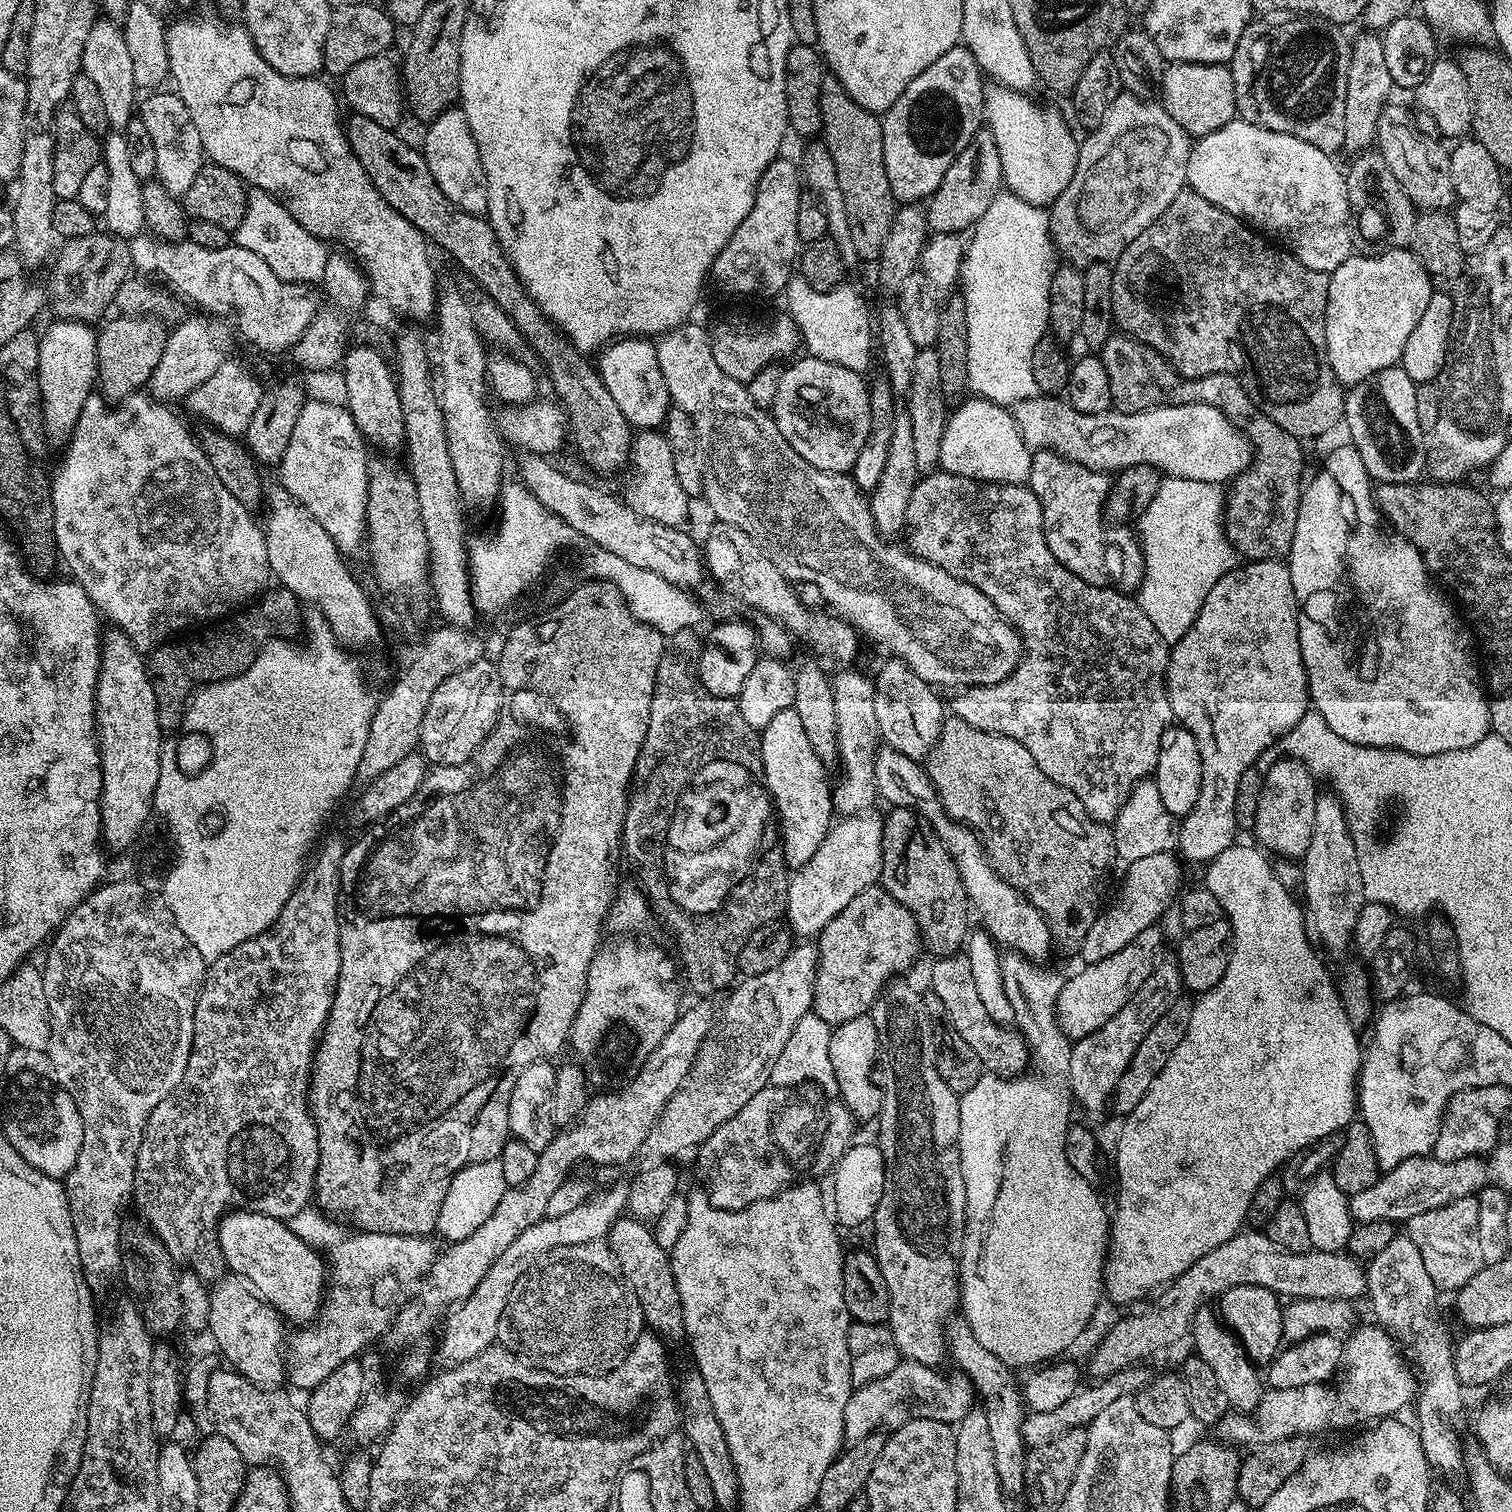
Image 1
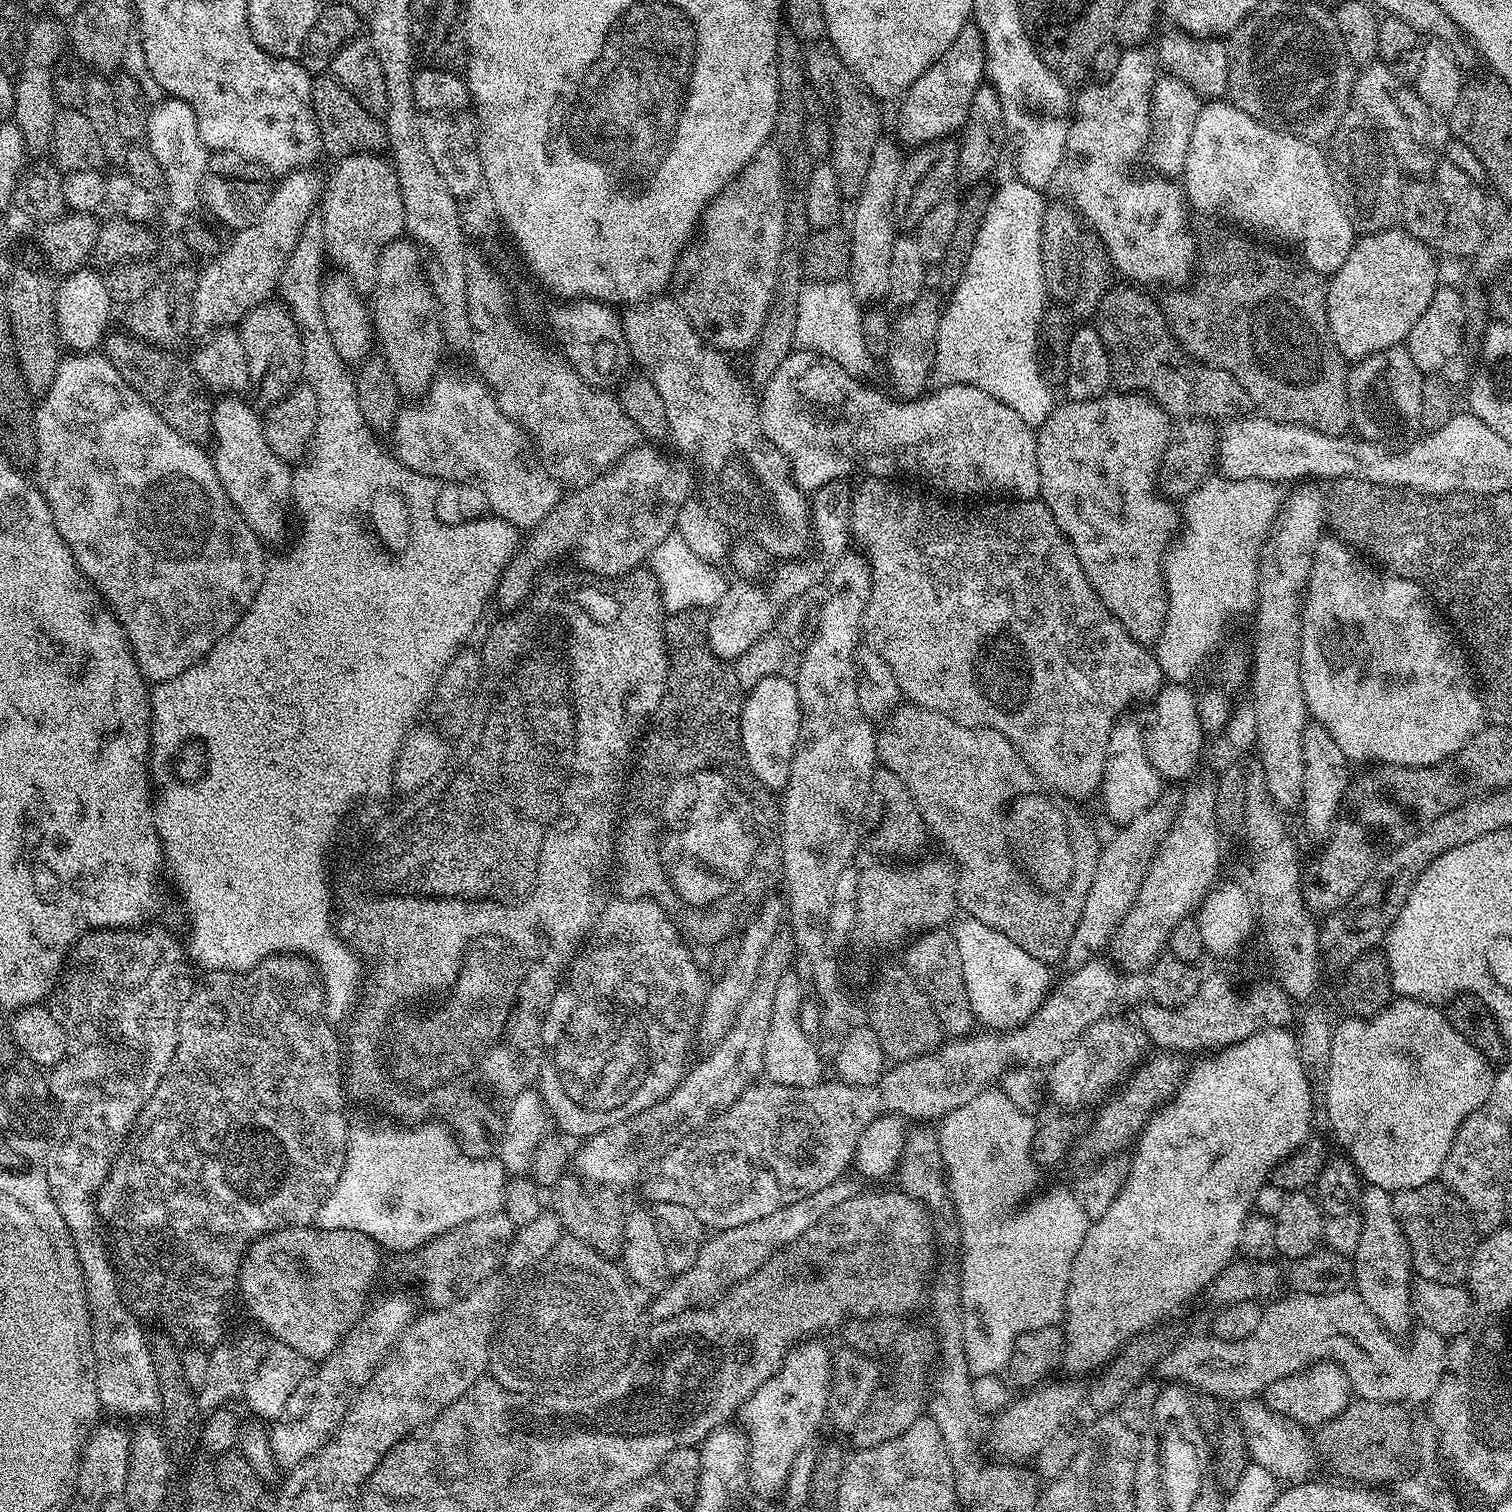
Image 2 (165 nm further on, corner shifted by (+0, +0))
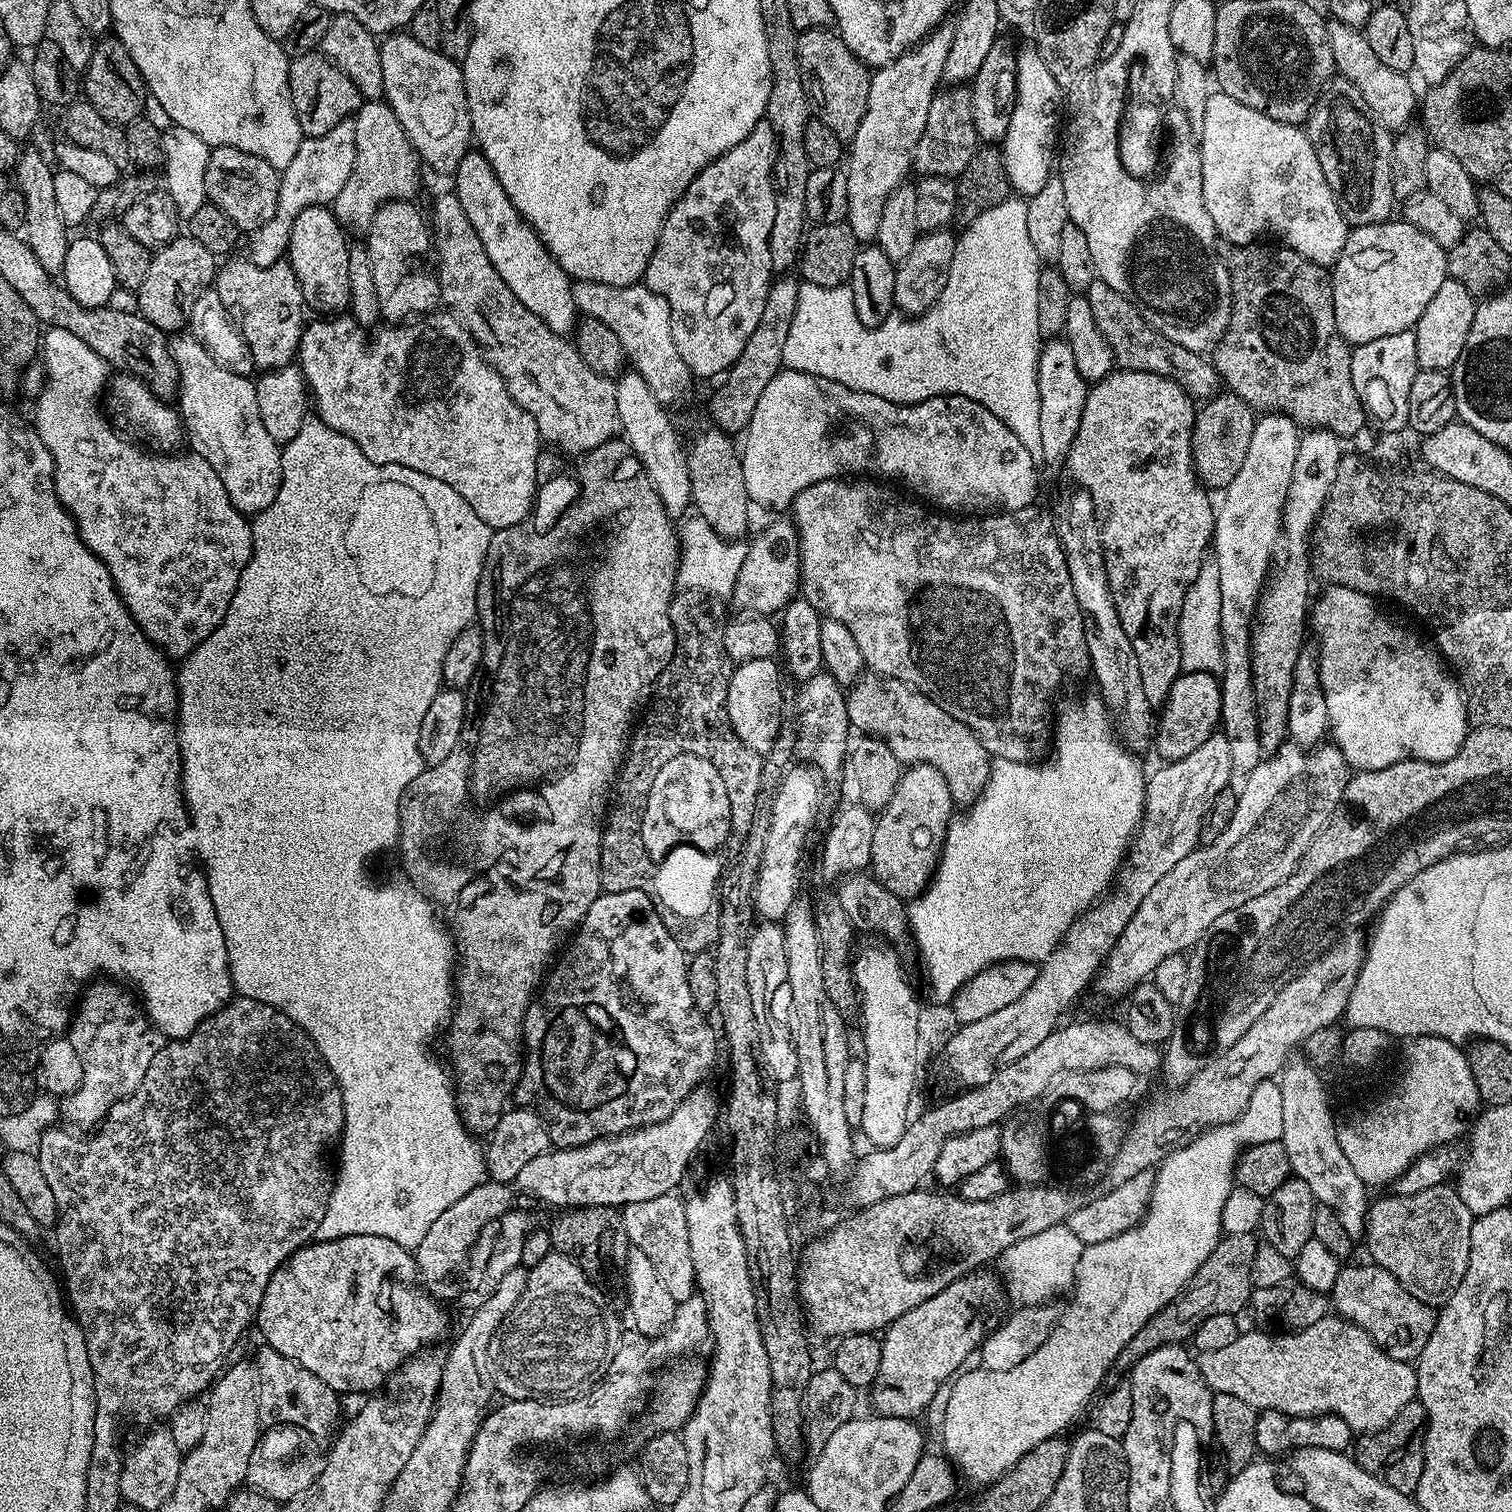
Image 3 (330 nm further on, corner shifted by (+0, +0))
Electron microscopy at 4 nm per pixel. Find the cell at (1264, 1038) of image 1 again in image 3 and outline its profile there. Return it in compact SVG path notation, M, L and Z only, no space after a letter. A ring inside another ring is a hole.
M1265 1082L1256 1087L1244 1113L1237 1120L1232 1121L1231 1124L1217 1124L1215 1128L1210 1128L1207 1132L1203 1132L1201 1136L1194 1137L1191 1142L1181 1146L1177 1152L1171 1152L1164 1159L1164 1163L1159 1165L1156 1172L1156 1185L1152 1191L1152 1200L1148 1203L1148 1211L1145 1212L1144 1219L1139 1224L1135 1224L1130 1230L1126 1230L1106 1242L1084 1245L1082 1254L1078 1258L1074 1287L1070 1292L1070 1295L1072 1295L1072 1305L1069 1306L1068 1313L1065 1316L1063 1313L1057 1319L1056 1324L1052 1328L1052 1333L1046 1338L1046 1342L1041 1348L1034 1350L1034 1354L1030 1354L1030 1358L1026 1358L1026 1362L1018 1362L1018 1366L1014 1366L1010 1370L990 1370L983 1366L977 1366L977 1368L969 1367L955 1377L954 1383L951 1385L951 1388L953 1387L952 1393L948 1396L948 1405L944 1408L945 1450L943 1449L943 1451L946 1453L947 1459L959 1471L960 1468L964 1471L966 1479L973 1480L974 1483L980 1484L979 1486L995 1484L1026 1454L1030 1454L1030 1450L1034 1450L1034 1446L1046 1442L1051 1436L1060 1436L1063 1433L1063 1428L1070 1427L1079 1418L1080 1411L1088 1403L1090 1403L1089 1405L1093 1403L1092 1395L1099 1390L1100 1383L1103 1382L1104 1375L1108 1372L1108 1367L1111 1369L1115 1365L1118 1354L1122 1354L1126 1342L1130 1342L1130 1338L1134 1338L1134 1334L1138 1334L1138 1330L1142 1330L1142 1326L1146 1326L1146 1322L1150 1322L1150 1318L1154 1314L1158 1314L1158 1310L1162 1310L1171 1300L1175 1300L1184 1291L1185 1286L1192 1283L1194 1274L1200 1269L1202 1262L1206 1262L1206 1258L1210 1258L1214 1246L1221 1240L1222 1229L1220 1219L1222 1218L1223 1207L1226 1205L1227 1196L1231 1194L1231 1190L1234 1187L1234 1173L1236 1171L1238 1154L1243 1152L1249 1144L1261 1144L1271 1140L1279 1140L1281 1134L1282 1094L1280 1093L1280 1085L1276 1082Z

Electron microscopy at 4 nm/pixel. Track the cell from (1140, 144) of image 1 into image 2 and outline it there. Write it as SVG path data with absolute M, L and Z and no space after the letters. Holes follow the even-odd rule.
M1167 74L1157 75L1156 85L1152 88L1152 134L1146 149L1146 160L1148 156L1153 173L1165 178L1176 178L1183 173L1194 122L1201 107L1201 97L1196 96L1186 82Z

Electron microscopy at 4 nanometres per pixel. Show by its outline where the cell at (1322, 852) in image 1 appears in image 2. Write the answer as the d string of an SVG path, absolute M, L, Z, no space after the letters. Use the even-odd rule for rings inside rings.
M1310 722L1306 725L1302 734L1302 766L1304 767L1304 798L1302 801L1304 828L1308 832L1317 832L1321 838L1324 838L1332 831L1332 823L1336 820L1340 803L1348 789L1350 761L1346 758L1346 754L1342 754L1338 742L1334 742L1334 738L1330 738L1330 730L1326 730L1320 724Z

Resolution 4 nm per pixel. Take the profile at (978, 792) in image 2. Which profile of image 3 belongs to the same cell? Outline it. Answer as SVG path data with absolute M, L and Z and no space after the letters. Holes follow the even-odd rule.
M869 671L847 689L848 722L860 734L875 734L884 740L901 765L930 764L942 770L942 778L952 791L953 801L971 801L988 783L990 757L979 738L958 718L946 714L926 693L899 680L897 676L882 676Z

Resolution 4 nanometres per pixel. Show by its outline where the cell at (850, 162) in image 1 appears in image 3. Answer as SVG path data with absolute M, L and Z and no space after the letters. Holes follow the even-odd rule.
M831 27L806 28L798 35L798 58L800 59L800 70L804 74L809 97L820 107L818 119L826 122L830 130L838 134L838 138L850 142L862 122L862 114L866 114L866 102L870 99L870 82L872 72L869 65L863 64L855 54L846 46L846 42Z

